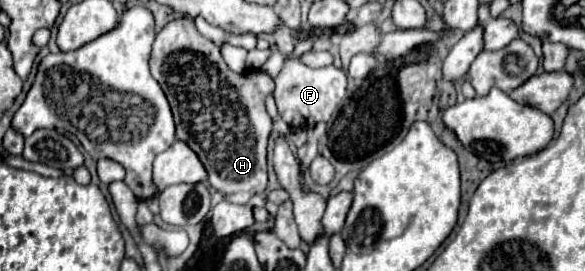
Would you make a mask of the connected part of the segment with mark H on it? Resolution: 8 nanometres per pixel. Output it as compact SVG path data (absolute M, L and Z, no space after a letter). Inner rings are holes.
M180 17L170 21L154 41L150 55L150 71L160 83L168 97L172 115L176 121L176 137L184 141L202 161L208 171L210 185L222 193L230 203L246 205L256 193L264 193L268 185L266 173L266 147L272 133L272 119L266 113L266 97L274 93L274 79L262 69L246 69L244 73L234 73L222 59L218 47L206 39L194 25L192 19Z

